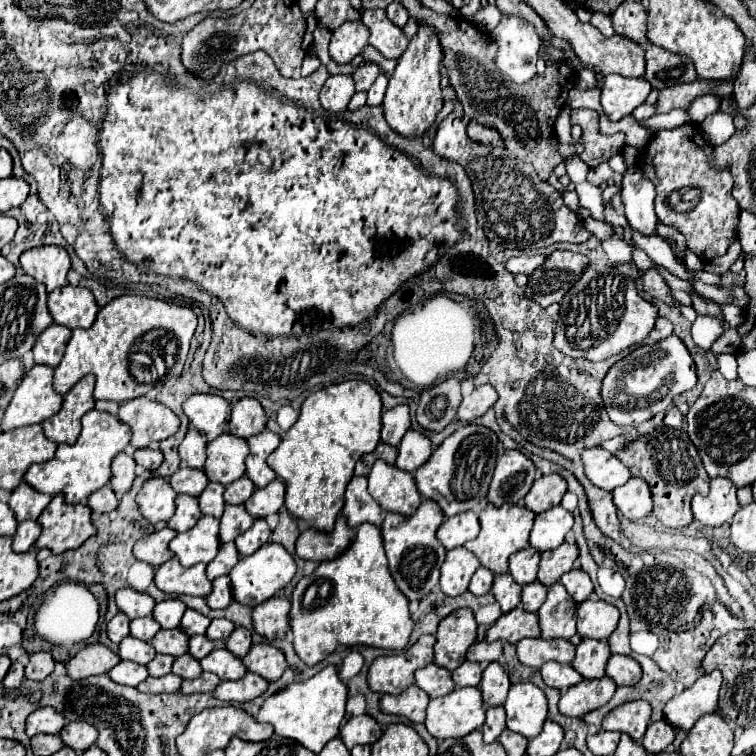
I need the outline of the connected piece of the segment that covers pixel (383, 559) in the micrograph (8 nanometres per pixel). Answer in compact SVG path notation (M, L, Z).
M361 524L353 544L337 558L323 562L311 576L301 578L291 596L293 646L307 666L319 664L339 644L401 650L413 626L409 600L391 578L383 536L375 524Z

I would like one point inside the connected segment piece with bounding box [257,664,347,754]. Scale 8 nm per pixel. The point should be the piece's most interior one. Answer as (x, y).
(311, 711)

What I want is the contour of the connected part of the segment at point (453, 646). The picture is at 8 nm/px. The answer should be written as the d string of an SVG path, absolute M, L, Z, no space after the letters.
M459 608L441 620L435 634L435 664L455 670L465 662L467 648L477 638L477 622L471 608Z

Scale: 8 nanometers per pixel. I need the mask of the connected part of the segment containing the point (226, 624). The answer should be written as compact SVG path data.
M217 618L217 620L213 620L211 626L207 628L207 638L211 638L211 640L227 640L233 630L235 630L235 624L233 624L231 620Z

